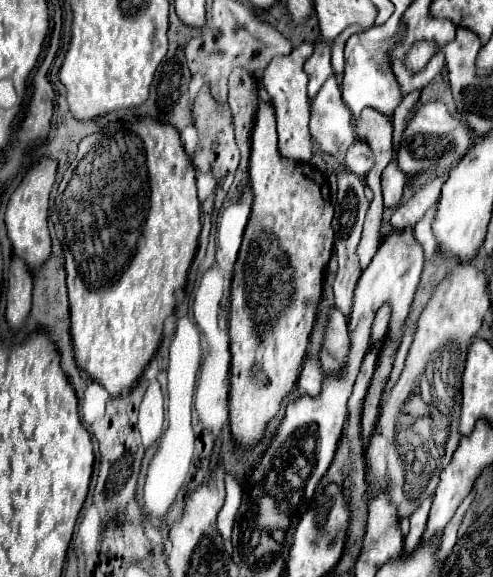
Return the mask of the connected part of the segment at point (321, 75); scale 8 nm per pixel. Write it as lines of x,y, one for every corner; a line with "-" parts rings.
316,41
314,53
304,63
304,73
308,75
308,97
314,99
324,85
324,81
332,75
330,65
330,43

